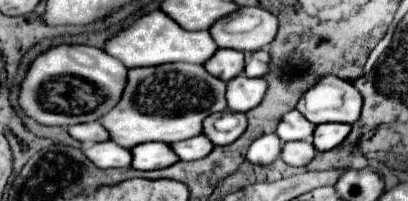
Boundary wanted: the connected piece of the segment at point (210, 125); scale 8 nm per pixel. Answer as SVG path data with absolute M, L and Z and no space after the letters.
M235 111L213 113L203 121L203 135L209 137L215 145L231 145L247 129L247 117Z

